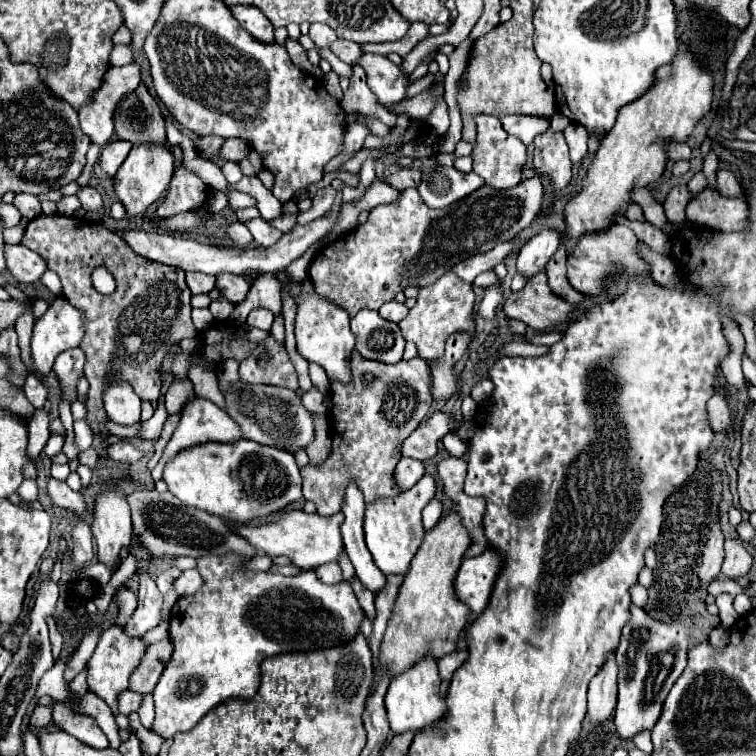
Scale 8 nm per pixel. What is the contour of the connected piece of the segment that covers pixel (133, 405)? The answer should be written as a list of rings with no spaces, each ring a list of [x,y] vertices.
[[[115,382],[107,388],[105,410],[111,422],[121,426],[135,426],[141,420],[141,400],[127,382]]]

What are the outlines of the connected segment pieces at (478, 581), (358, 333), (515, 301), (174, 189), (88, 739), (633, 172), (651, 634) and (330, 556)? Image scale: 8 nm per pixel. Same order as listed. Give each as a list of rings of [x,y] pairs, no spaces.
[[[489,548],[481,556],[465,558],[455,580],[455,592],[459,600],[473,612],[483,612],[491,598],[491,590],[501,568],[503,558],[493,548]]]
[[[359,310],[355,318],[351,318],[351,330],[357,338],[357,350],[363,358],[369,360],[377,360],[383,364],[393,364],[399,362],[403,358],[403,350],[405,350],[405,338],[401,336],[401,330],[397,324],[383,320],[379,316],[379,312],[371,312],[371,310]]]
[[[539,272],[527,282],[523,290],[511,294],[505,300],[503,310],[509,318],[521,320],[535,332],[541,332],[549,326],[565,322],[575,306],[553,294],[553,290],[547,286],[545,272]]]
[[[179,166],[173,174],[165,200],[161,202],[161,206],[157,210],[157,216],[171,218],[179,212],[199,208],[207,202],[207,196],[209,196],[209,188],[195,174],[187,172],[183,166]]]
[[[57,702],[53,706],[53,722],[63,732],[75,736],[77,740],[81,740],[83,744],[87,744],[91,748],[99,748],[99,750],[109,748],[109,740],[103,734],[103,730],[97,726],[95,718],[73,712],[67,702]]]
[[[679,48],[671,66],[673,78],[659,80],[639,100],[623,106],[613,130],[601,138],[599,152],[587,170],[581,192],[571,198],[563,210],[565,230],[559,238],[567,256],[573,252],[573,246],[577,246],[581,236],[607,230],[613,224],[611,218],[615,214],[625,216],[625,206],[633,202],[631,192],[659,180],[663,174],[667,164],[667,142],[687,142],[695,124],[711,110],[713,76],[709,68],[683,48]]]
[[[631,604],[631,618],[623,626],[621,642],[617,646],[619,698],[615,708],[615,728],[621,738],[633,738],[637,732],[655,726],[673,682],[677,682],[685,670],[689,632],[693,626],[695,618],[687,618],[679,624],[657,622],[643,608]]]
[[[293,510],[283,514],[277,522],[263,524],[263,526],[231,526],[239,536],[243,536],[249,544],[253,544],[261,554],[269,556],[287,556],[293,566],[301,570],[315,570],[321,564],[335,562],[345,550],[343,550],[343,538],[341,538],[341,524],[343,514],[335,516],[319,516],[319,514],[307,514],[303,510]]]

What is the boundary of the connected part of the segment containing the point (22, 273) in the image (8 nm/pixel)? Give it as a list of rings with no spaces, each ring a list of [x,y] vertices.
[[[7,244],[5,260],[7,260],[7,270],[13,274],[13,278],[17,282],[25,282],[25,284],[37,282],[43,276],[43,272],[47,270],[45,260],[37,252],[29,250],[21,244],[17,244],[17,246]]]

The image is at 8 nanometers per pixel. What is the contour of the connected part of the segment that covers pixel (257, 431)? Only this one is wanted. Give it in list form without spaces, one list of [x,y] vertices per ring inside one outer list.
[[[237,382],[235,386],[231,386],[229,392],[225,392],[225,400],[227,400],[227,414],[241,426],[245,438],[249,440],[275,446],[287,452],[307,448],[307,444],[313,440],[315,434],[313,416],[309,410],[301,406],[301,398],[293,390],[263,384],[249,386]]]

